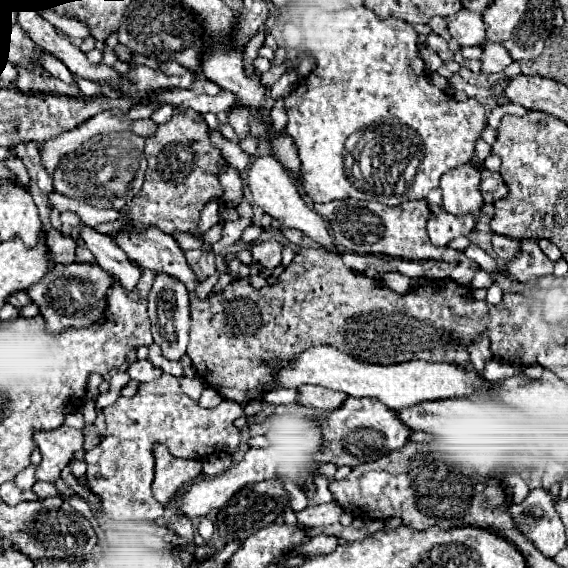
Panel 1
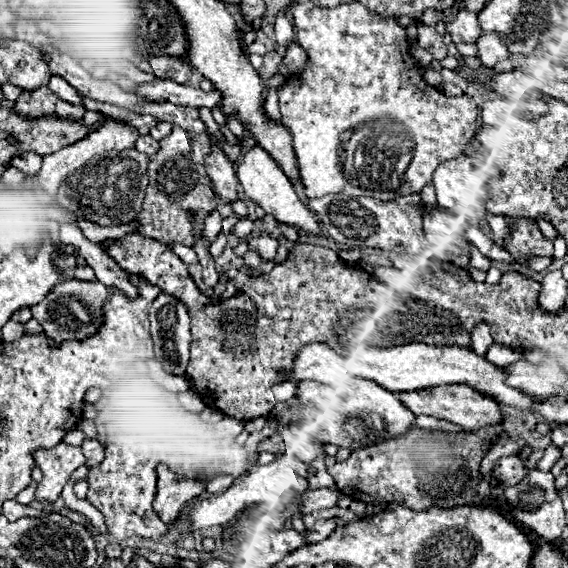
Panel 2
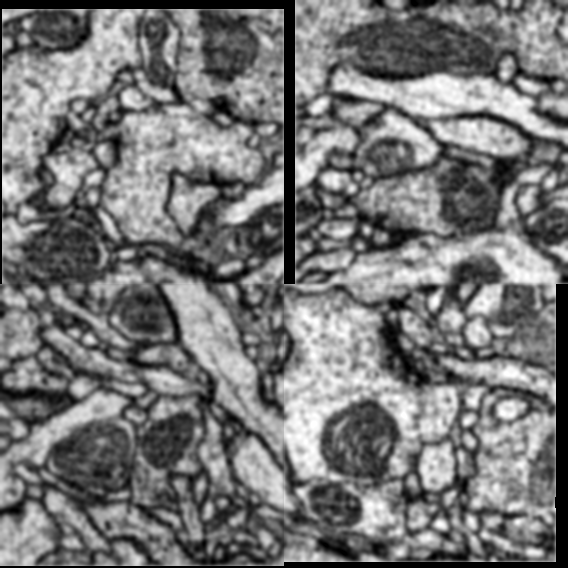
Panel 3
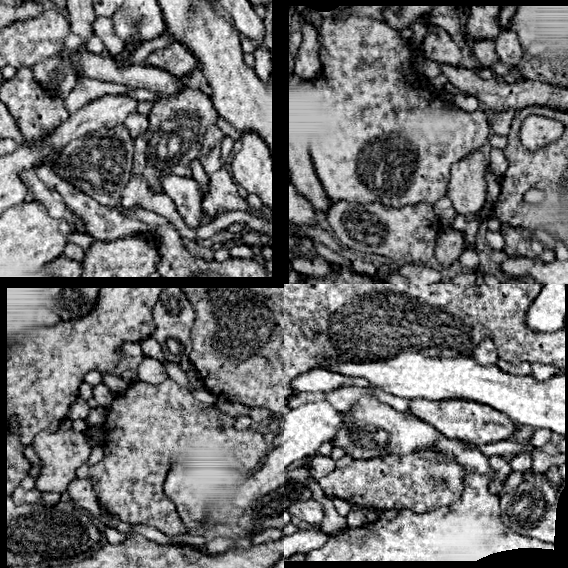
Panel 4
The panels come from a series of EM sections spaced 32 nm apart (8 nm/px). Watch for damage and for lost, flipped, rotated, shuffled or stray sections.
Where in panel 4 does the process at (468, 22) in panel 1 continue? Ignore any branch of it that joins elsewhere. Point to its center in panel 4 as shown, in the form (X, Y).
(484, 50)

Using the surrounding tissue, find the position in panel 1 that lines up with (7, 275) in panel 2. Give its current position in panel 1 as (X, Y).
(6, 258)

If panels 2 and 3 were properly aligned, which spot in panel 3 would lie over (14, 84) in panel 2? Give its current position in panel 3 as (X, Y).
(1, 353)

